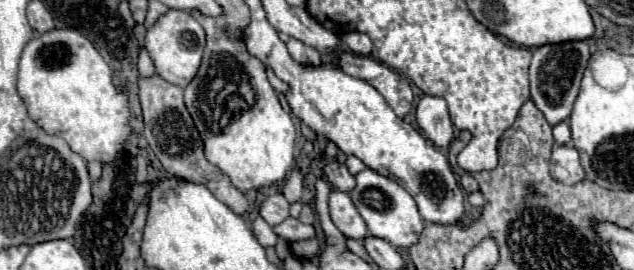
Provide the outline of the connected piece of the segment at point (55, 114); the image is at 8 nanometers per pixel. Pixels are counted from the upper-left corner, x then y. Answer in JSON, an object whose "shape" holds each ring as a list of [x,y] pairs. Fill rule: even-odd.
{"shape":[[[54,28],[44,32],[40,38],[32,38],[20,58],[18,68],[18,96],[24,100],[28,108],[28,116],[44,128],[44,132],[60,136],[68,142],[68,146],[80,154],[84,160],[112,162],[122,148],[122,142],[130,134],[128,126],[128,104],[122,88],[116,88],[110,80],[110,68],[104,58],[96,52],[92,42],[76,30]]]}

